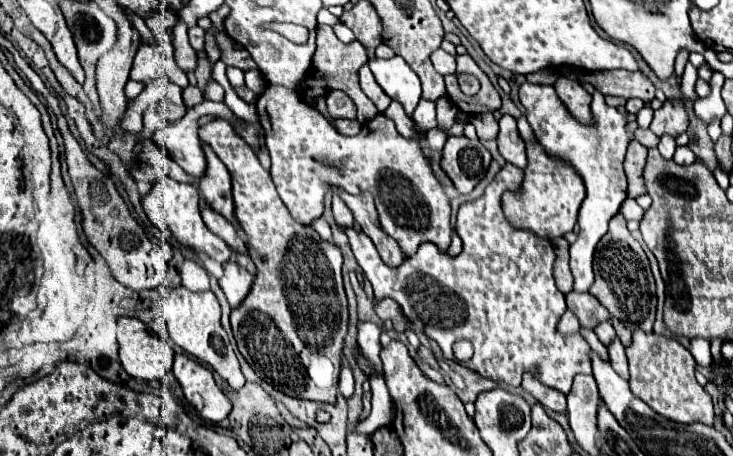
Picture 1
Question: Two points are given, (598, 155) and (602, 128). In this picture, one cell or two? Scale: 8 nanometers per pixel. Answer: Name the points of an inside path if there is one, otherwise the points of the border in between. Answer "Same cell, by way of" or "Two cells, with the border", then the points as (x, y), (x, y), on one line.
Same cell, by way of (600, 155)

